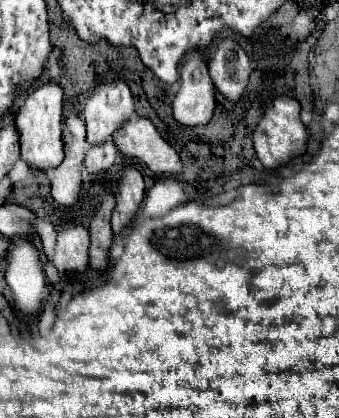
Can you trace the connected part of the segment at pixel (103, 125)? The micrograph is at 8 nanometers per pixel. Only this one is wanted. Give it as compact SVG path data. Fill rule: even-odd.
M123 80L99 84L83 106L87 144L97 146L111 138L133 116L133 96Z

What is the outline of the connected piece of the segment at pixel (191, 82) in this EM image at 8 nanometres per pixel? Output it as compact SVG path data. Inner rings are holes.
M199 52L187 56L181 70L181 88L173 100L173 118L183 126L207 124L215 110L215 86Z

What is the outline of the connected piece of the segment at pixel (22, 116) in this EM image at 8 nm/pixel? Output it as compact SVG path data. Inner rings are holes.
M49 82L43 86L35 86L25 98L15 126L19 132L21 144L21 160L31 168L47 172L49 168L57 168L63 160L63 140L61 140L61 110L63 110L63 90L59 84Z

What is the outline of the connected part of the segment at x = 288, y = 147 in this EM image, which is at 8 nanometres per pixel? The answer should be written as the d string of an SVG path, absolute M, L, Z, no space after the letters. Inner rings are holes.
M279 96L273 100L273 104L265 110L265 116L257 124L257 130L253 134L253 146L257 152L257 158L267 170L275 170L283 164L287 164L291 158L301 156L307 150L307 128L299 120L299 102L287 96Z

